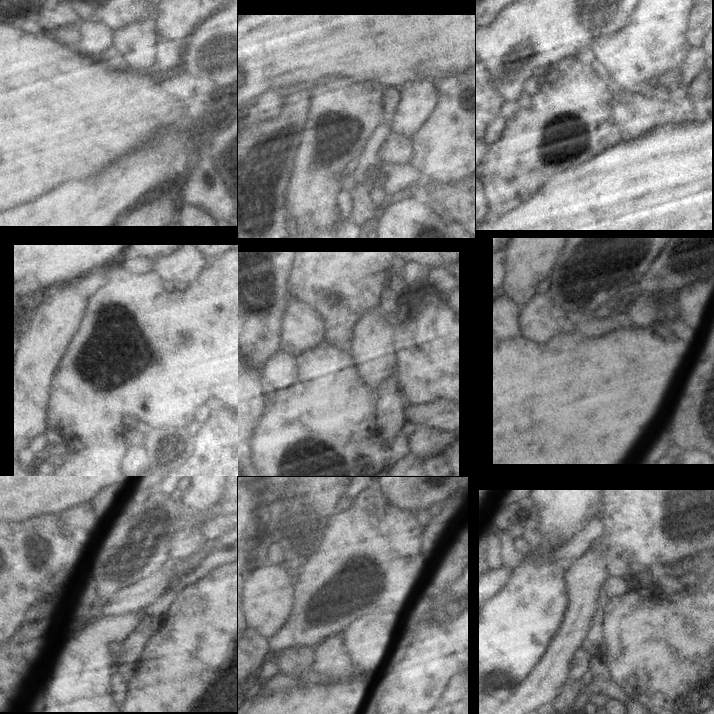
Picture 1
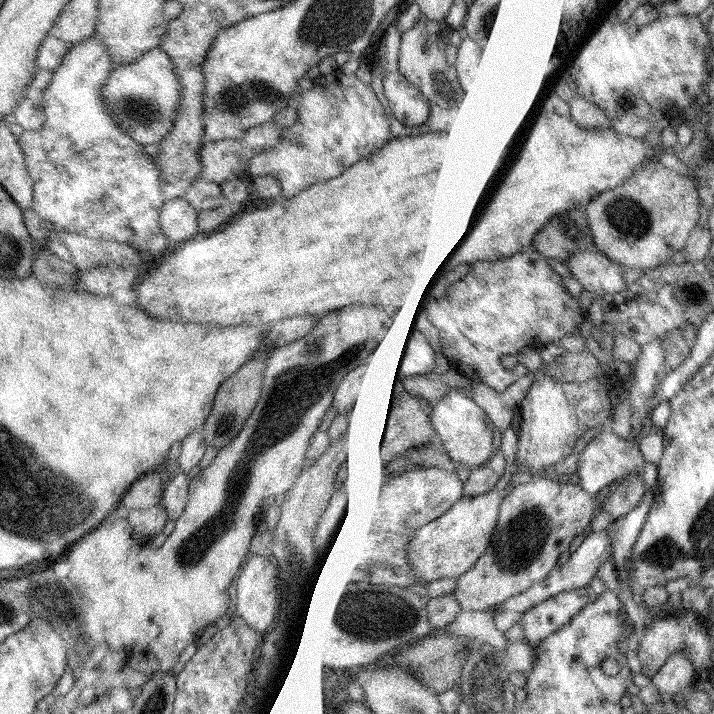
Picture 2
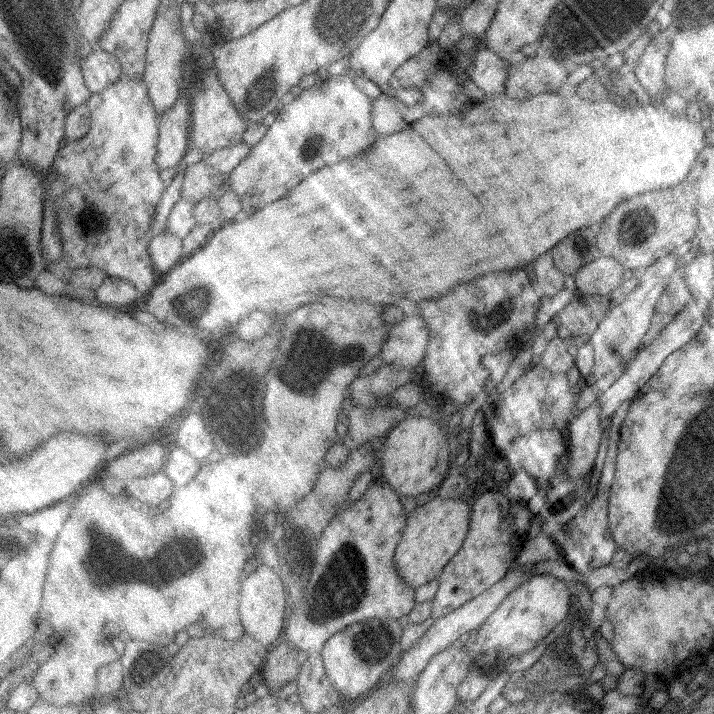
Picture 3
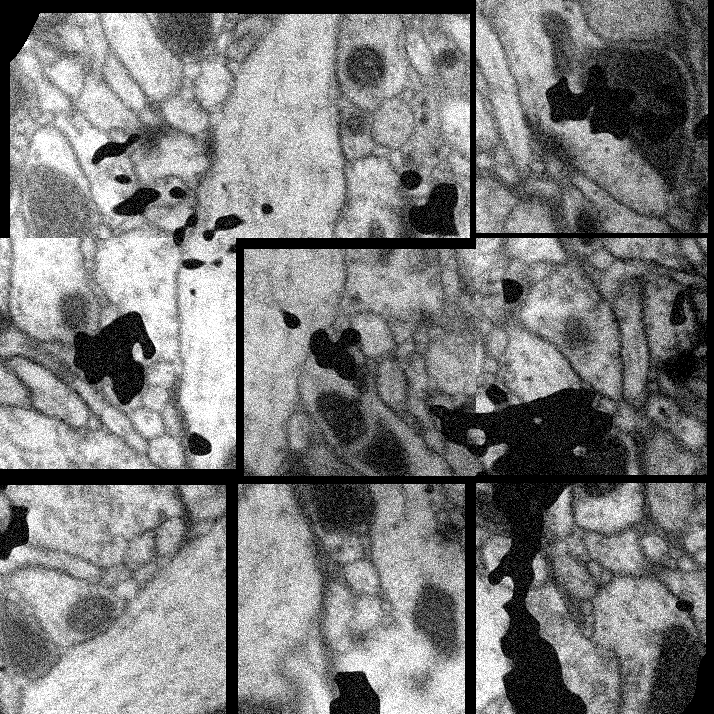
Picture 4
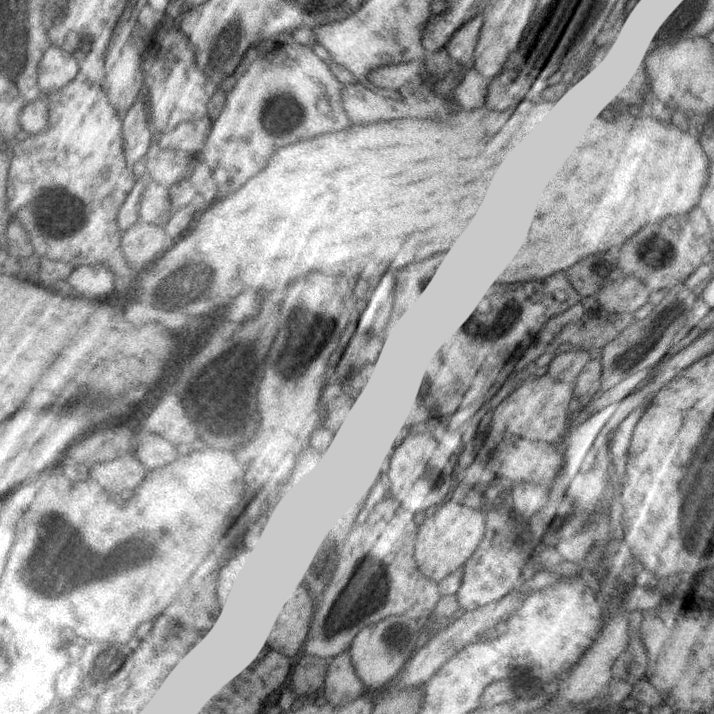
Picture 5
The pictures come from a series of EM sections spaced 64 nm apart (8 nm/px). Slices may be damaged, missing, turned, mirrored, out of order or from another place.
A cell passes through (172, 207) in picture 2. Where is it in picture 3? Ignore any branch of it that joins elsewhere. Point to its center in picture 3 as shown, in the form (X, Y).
(167, 251)

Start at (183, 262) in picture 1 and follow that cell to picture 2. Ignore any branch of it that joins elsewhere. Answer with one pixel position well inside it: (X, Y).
(151, 522)

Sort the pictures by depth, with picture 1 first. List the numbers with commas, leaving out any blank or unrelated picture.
1, 5, 3, 4, 2

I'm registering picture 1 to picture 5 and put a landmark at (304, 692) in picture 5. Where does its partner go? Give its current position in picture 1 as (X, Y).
(283, 676)

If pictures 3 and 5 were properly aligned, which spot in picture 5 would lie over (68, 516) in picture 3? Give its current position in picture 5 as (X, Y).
(25, 507)

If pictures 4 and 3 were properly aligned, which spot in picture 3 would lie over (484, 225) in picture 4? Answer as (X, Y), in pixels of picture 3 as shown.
(536, 415)

